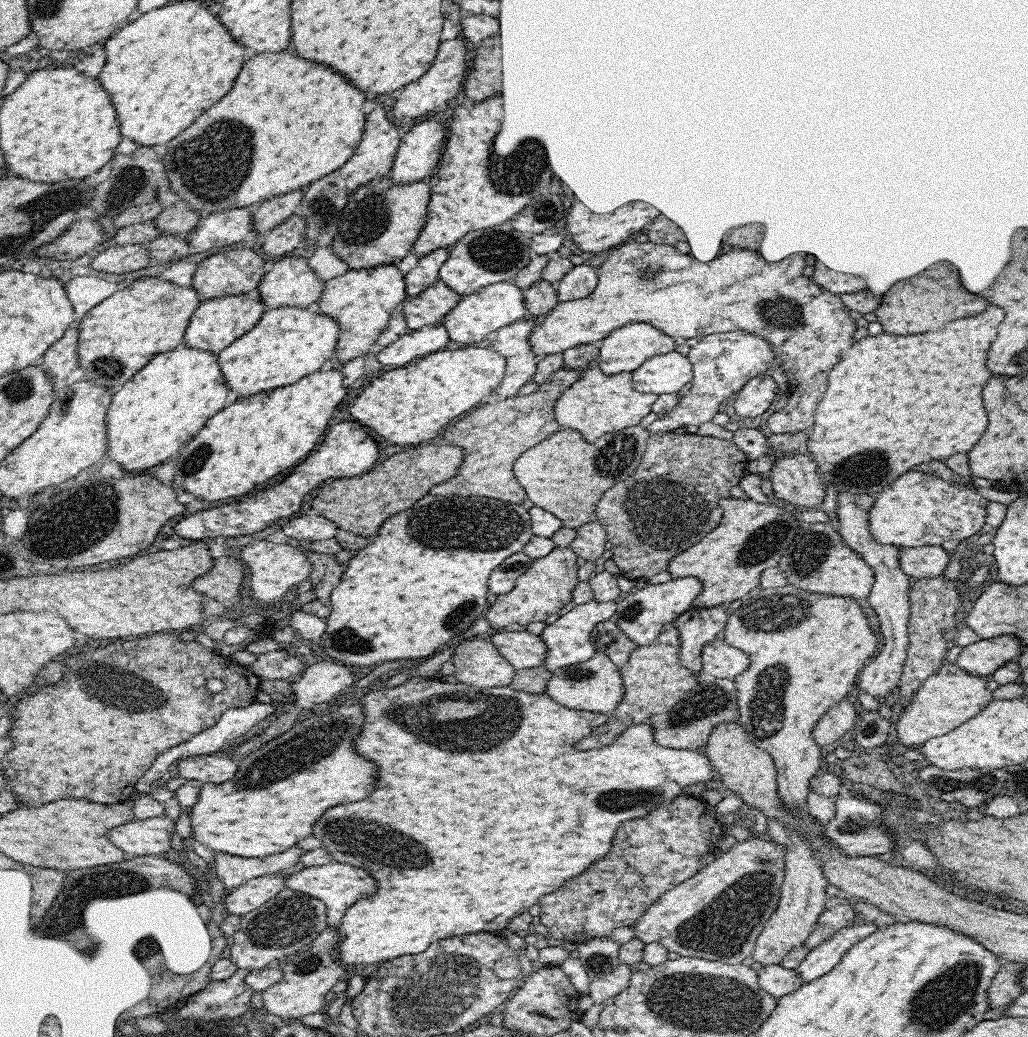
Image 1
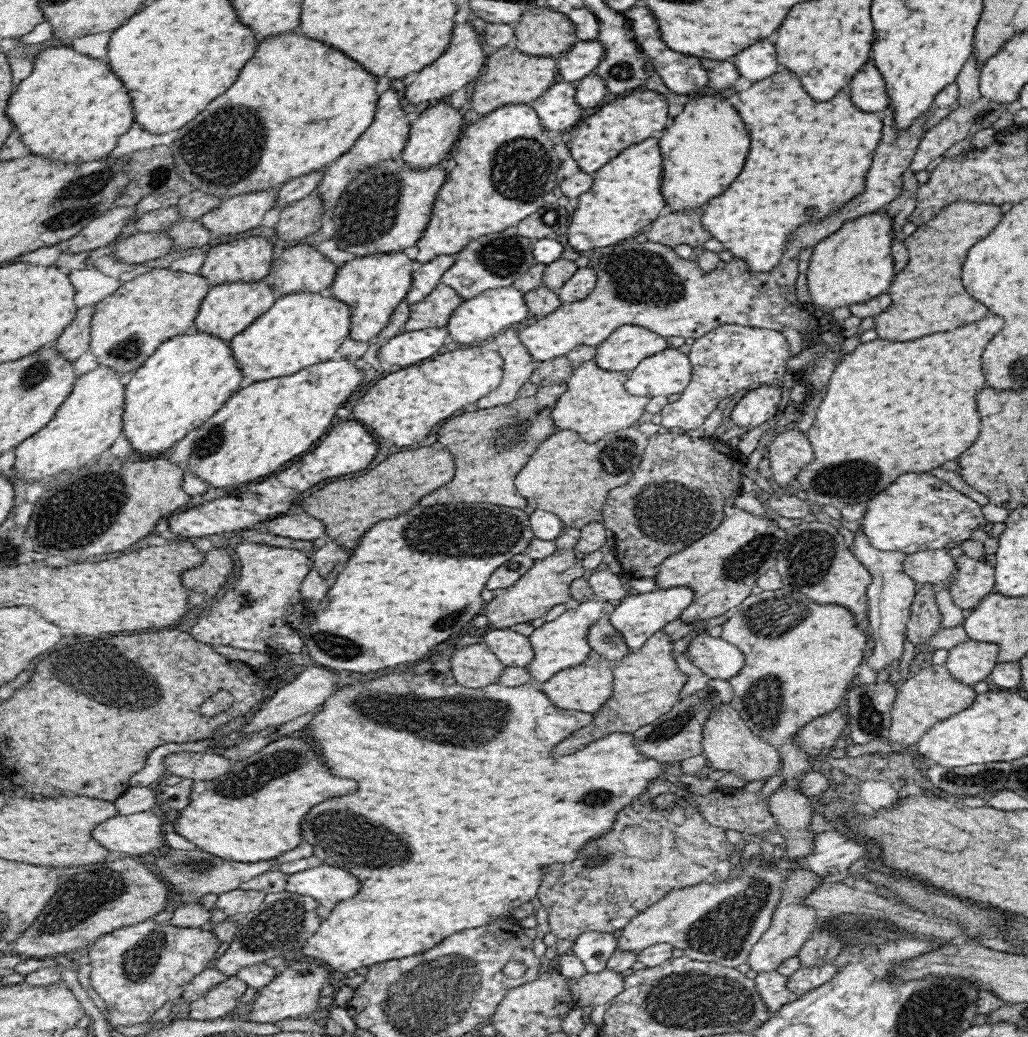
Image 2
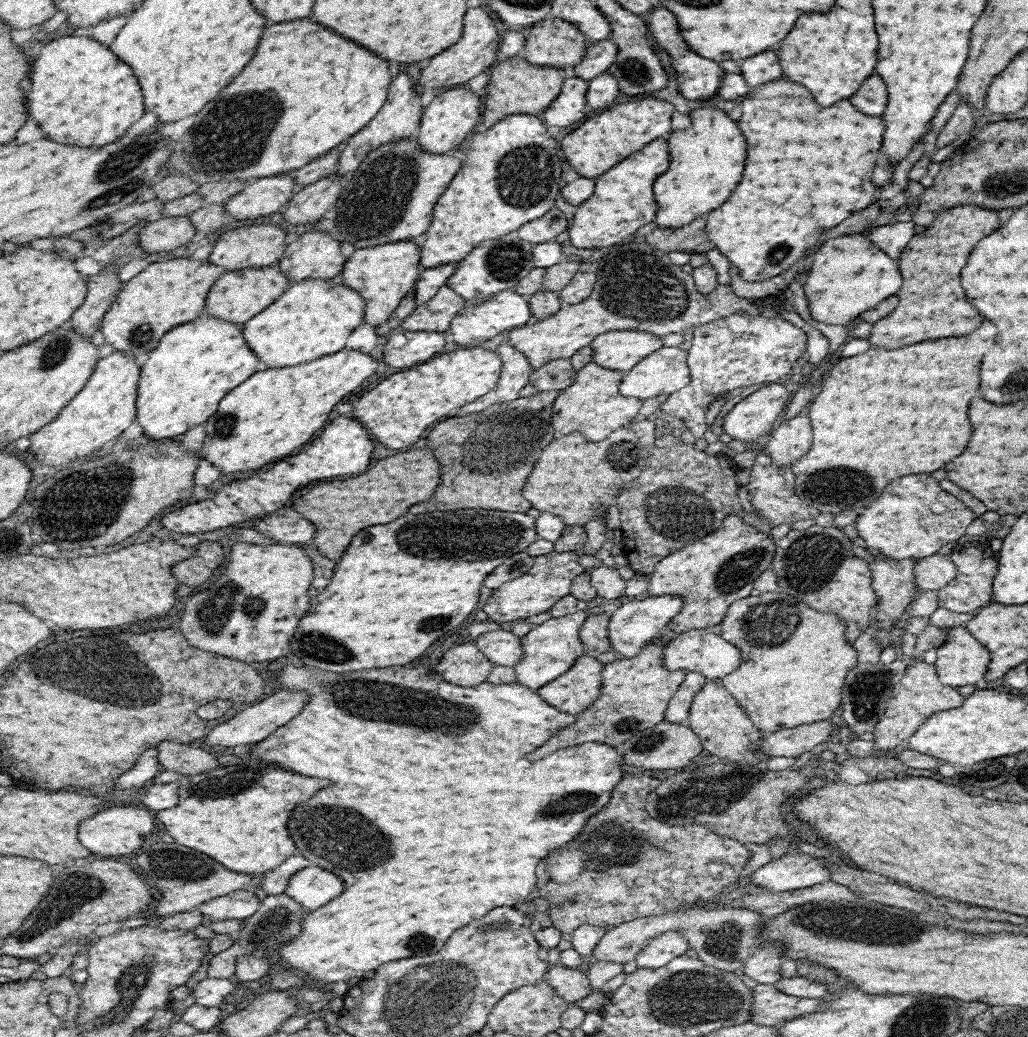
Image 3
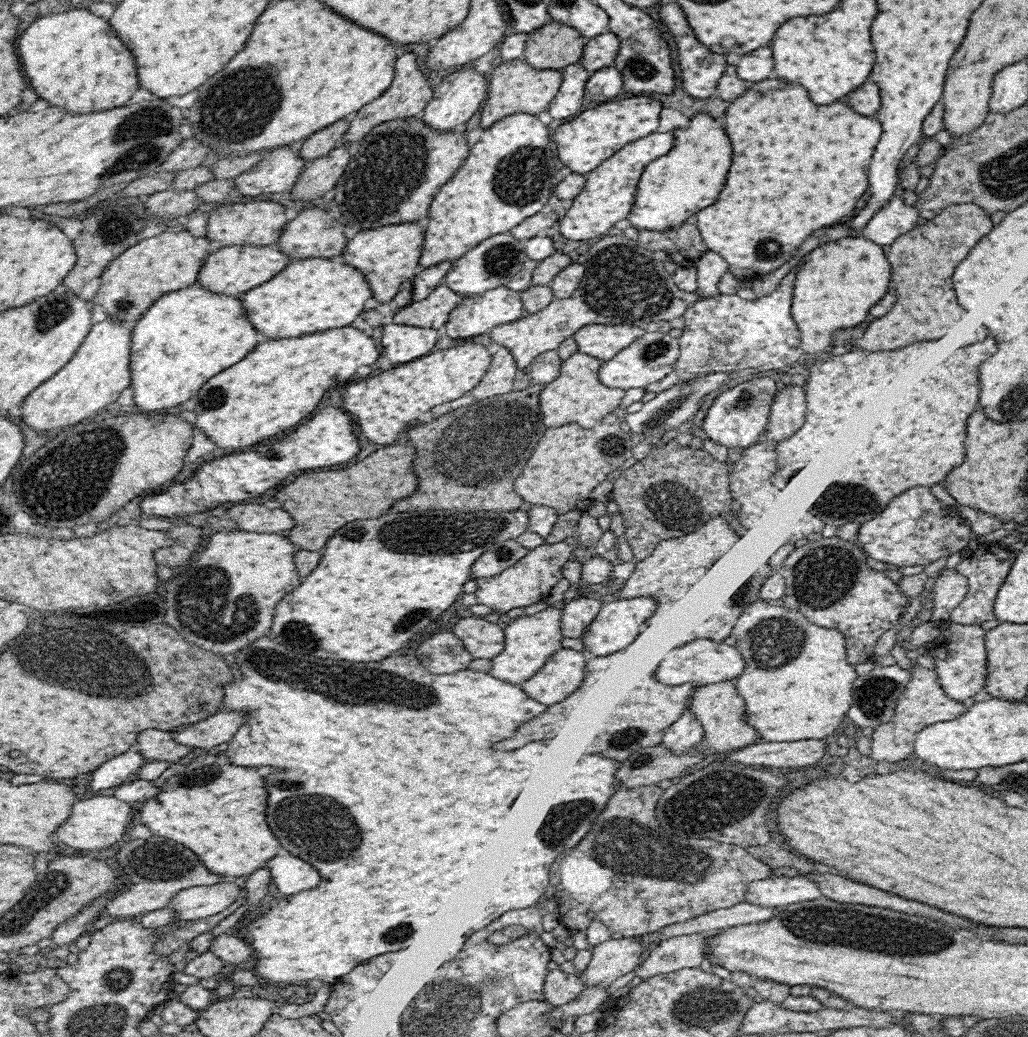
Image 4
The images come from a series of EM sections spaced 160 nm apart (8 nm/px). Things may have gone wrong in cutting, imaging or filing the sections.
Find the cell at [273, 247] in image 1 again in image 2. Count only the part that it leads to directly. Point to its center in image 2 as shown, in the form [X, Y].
[303, 219]

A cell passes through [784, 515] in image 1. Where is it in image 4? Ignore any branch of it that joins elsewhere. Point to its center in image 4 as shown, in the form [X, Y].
[683, 575]

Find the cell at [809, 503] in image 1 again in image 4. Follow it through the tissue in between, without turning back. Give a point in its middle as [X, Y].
[787, 412]

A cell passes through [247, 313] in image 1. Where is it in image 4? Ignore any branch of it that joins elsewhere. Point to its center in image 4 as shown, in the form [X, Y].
[231, 271]

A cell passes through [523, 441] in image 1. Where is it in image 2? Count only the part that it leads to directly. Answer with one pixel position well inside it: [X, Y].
[491, 446]

